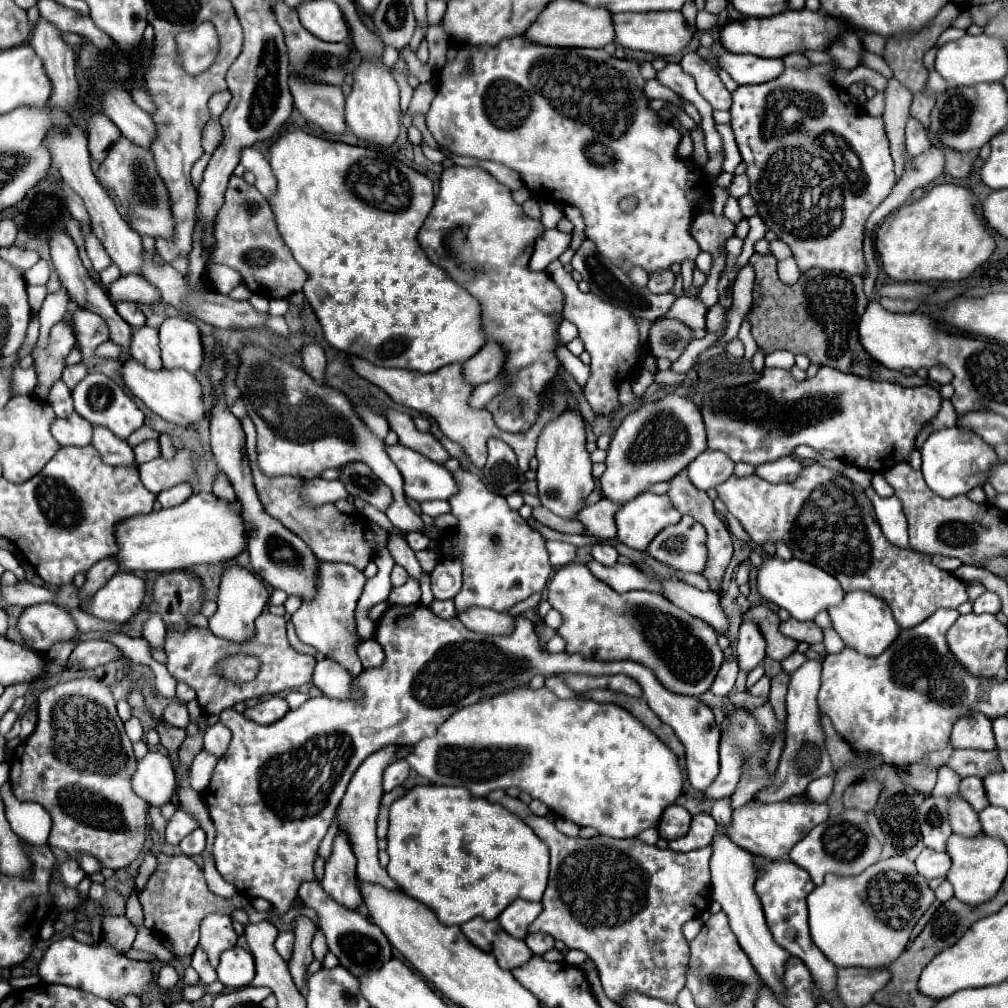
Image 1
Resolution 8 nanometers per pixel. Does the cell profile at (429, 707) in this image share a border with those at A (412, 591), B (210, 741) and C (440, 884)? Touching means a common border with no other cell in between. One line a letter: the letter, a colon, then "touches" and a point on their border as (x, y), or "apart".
A: touches (404, 605)
B: touches (230, 738)
C: apart

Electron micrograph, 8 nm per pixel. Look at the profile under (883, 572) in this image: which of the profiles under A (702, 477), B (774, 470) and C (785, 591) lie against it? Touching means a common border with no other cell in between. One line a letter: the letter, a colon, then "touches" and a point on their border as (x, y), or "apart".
A: touches (723, 481)
B: touches (780, 482)
C: touches (823, 570)

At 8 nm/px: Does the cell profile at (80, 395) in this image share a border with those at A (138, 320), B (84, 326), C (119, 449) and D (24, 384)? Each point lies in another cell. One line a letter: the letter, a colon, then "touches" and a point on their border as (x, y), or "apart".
A: apart
B: apart
C: touches (110, 430)
D: apart

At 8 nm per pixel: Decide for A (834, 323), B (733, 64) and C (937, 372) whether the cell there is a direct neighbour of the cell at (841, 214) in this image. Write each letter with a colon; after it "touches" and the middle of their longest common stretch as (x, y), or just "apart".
A: touches (831, 270)
B: touches (764, 82)
C: apart

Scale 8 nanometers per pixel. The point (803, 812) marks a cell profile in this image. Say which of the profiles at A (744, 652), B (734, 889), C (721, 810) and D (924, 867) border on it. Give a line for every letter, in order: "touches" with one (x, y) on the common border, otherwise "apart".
A: apart
B: touches (738, 844)
C: touches (730, 820)
D: apart

